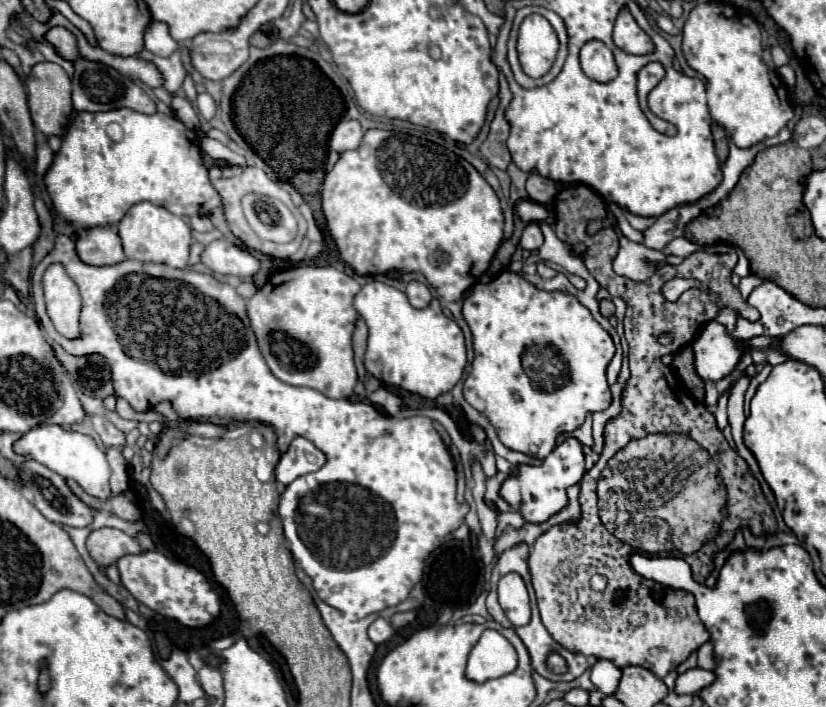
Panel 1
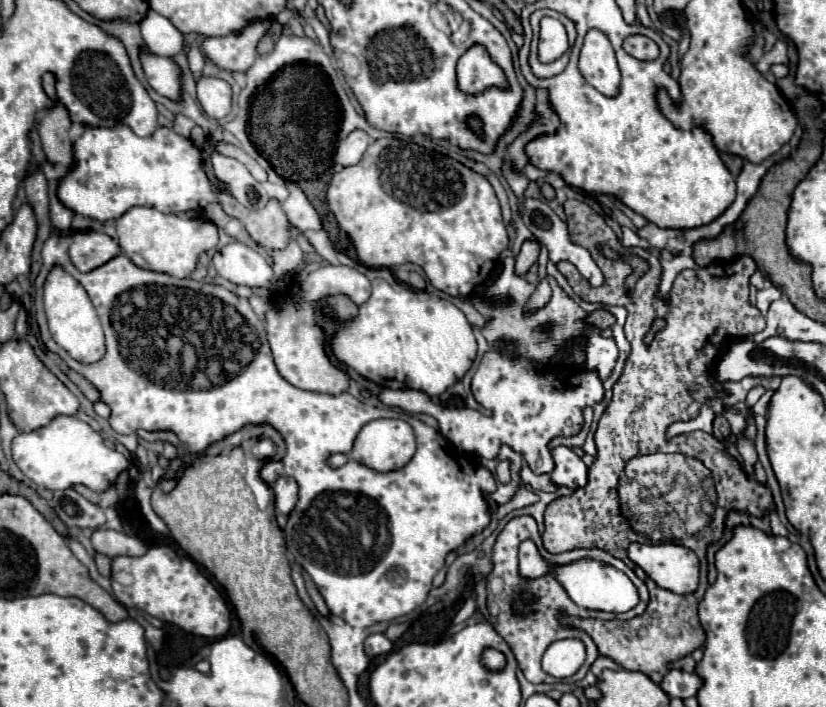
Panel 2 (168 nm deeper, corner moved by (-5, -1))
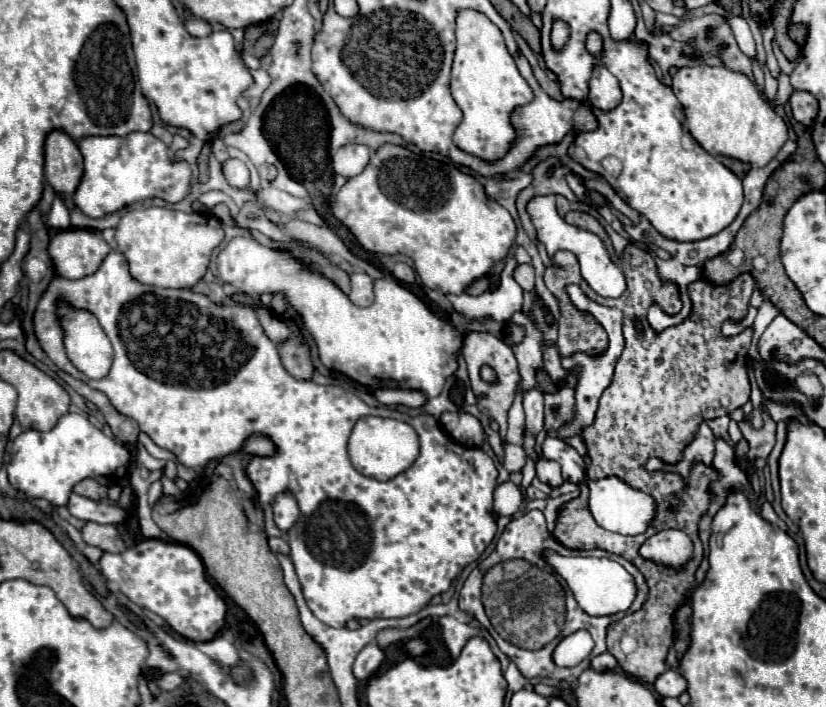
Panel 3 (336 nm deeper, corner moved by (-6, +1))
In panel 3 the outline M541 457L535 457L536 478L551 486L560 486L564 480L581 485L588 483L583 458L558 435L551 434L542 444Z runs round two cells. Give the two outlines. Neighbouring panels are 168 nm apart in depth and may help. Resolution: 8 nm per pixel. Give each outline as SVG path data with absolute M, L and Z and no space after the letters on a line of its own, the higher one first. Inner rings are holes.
M551 434L542 445L542 457L555 460L561 465L564 480L578 485L588 483L584 459L564 439Z
M542 456L535 457L535 460L535 470L537 471L536 478L539 478L540 482L551 486L551 489L560 486L564 482L562 468L558 462L548 460Z

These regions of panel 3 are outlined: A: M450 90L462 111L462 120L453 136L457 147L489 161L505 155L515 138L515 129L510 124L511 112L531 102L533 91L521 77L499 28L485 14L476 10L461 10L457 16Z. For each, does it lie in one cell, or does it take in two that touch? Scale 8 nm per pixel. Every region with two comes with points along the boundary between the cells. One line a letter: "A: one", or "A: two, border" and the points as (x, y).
A: one

